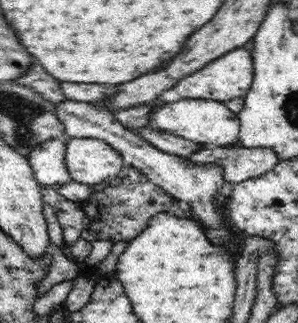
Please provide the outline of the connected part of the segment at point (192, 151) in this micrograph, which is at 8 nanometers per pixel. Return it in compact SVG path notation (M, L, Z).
M150 128L141 133L141 138L147 140L158 151L188 159L196 156L198 152L202 152L206 147L187 138L164 131L152 131Z

